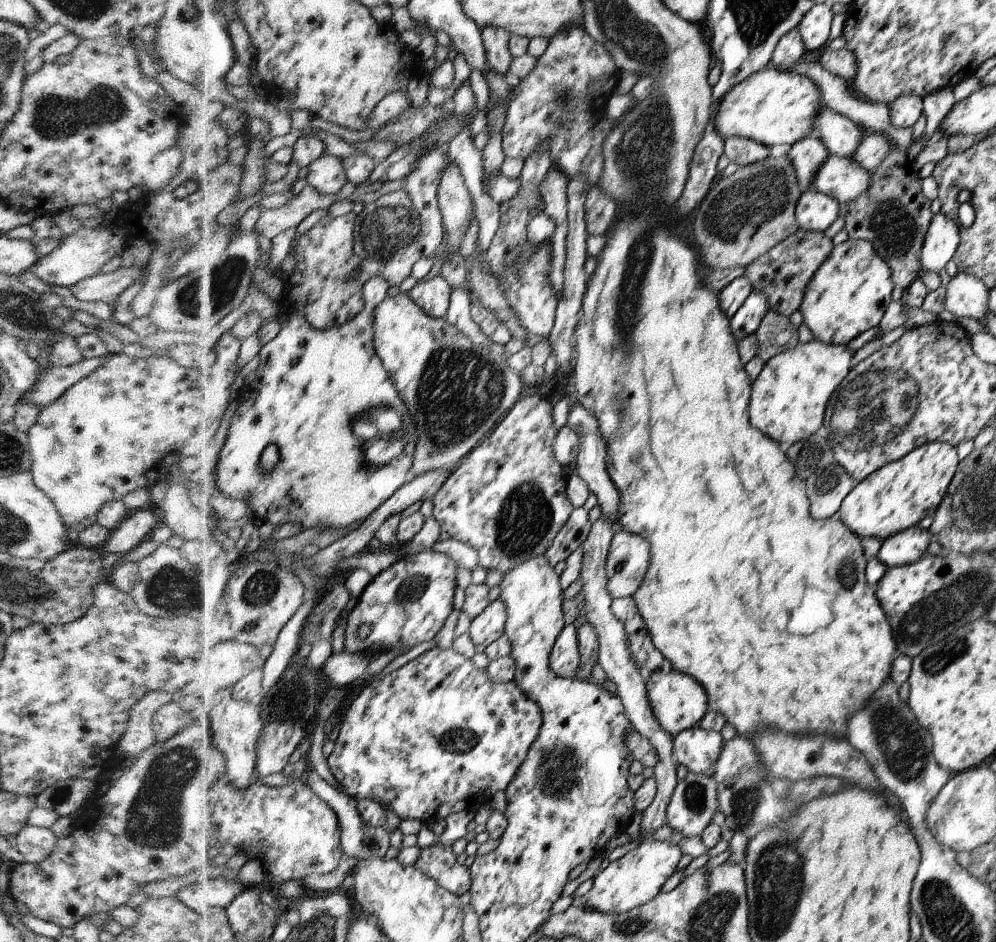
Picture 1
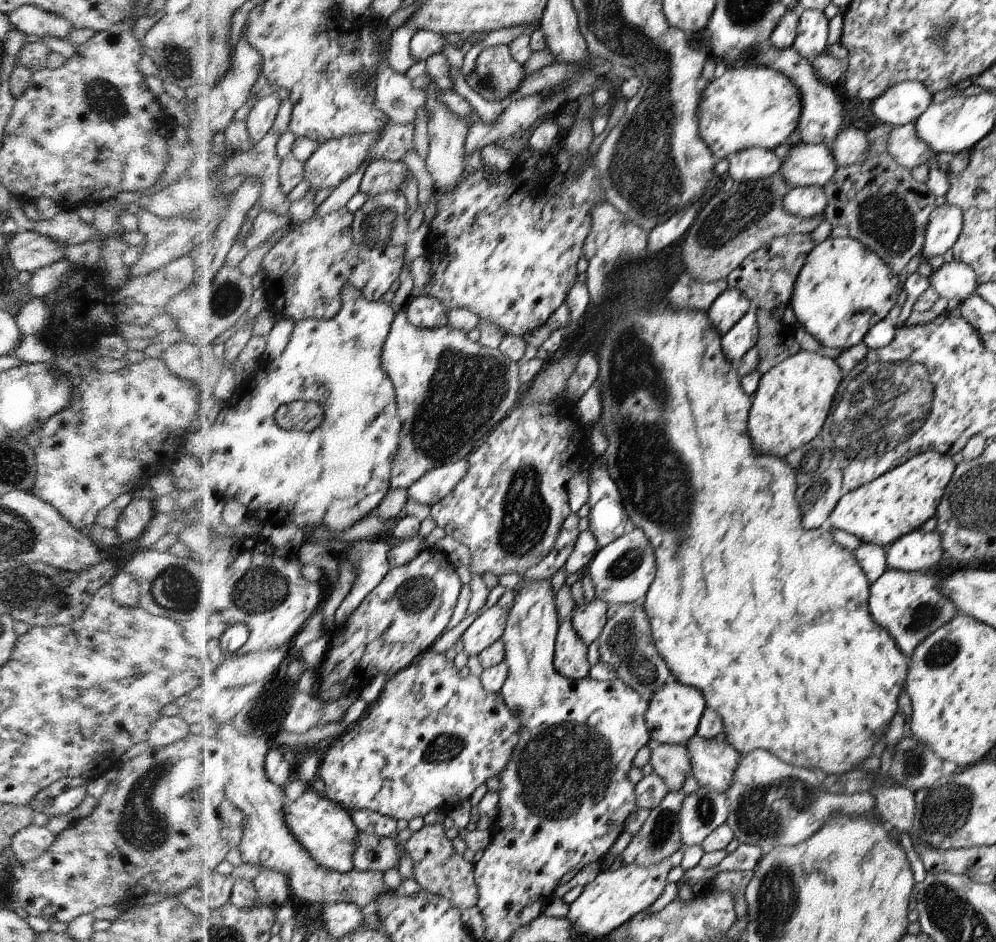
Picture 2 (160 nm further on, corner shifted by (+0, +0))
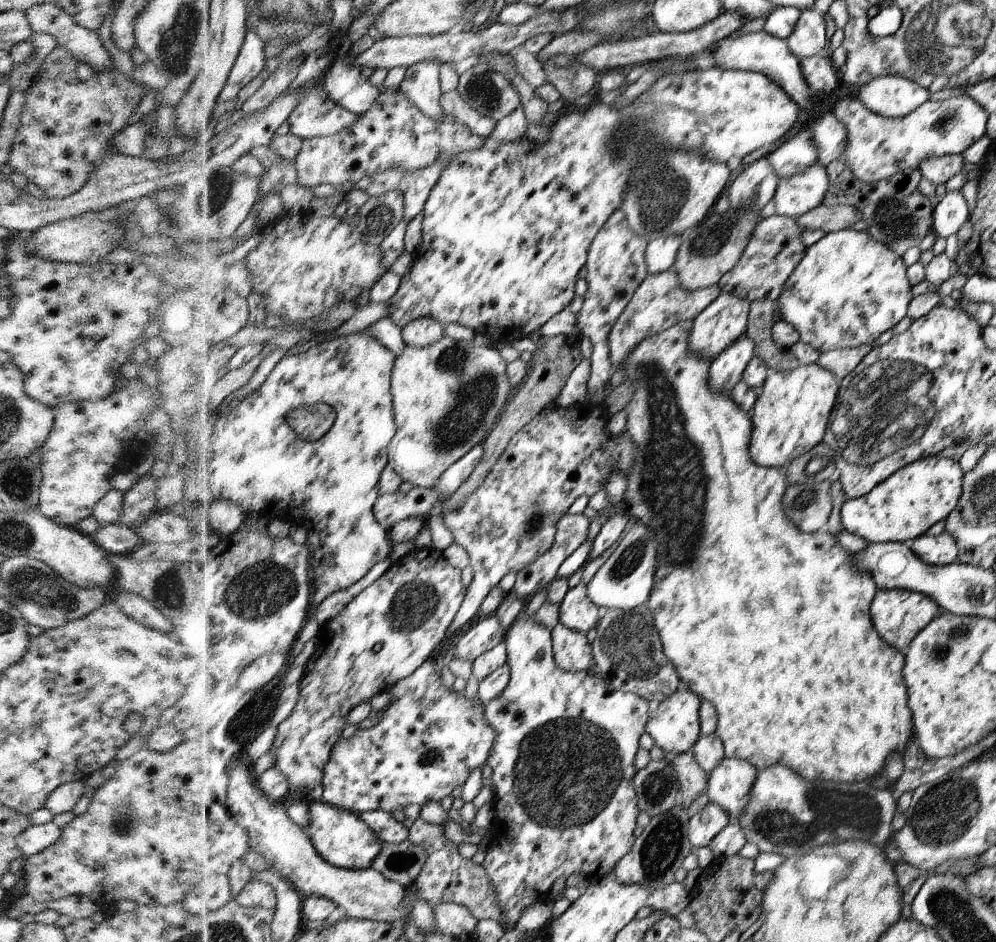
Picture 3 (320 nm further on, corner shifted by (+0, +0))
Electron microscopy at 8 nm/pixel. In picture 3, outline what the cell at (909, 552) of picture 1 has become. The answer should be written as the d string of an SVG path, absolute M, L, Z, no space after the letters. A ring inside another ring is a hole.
M945 530L938 536L919 536L910 542L910 547L918 558L929 565L949 565L959 556L958 543Z

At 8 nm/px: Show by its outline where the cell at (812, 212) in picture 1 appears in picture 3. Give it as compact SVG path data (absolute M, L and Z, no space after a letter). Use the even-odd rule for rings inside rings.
M818 162L798 174L779 179L773 196L777 214L802 217L823 204L830 186L826 169Z

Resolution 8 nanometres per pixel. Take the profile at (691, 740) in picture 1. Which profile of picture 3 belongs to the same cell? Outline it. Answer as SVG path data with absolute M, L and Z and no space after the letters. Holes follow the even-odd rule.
M725 758L708 774L706 794L710 802L723 807L732 823L738 822L751 800L758 769L744 759Z

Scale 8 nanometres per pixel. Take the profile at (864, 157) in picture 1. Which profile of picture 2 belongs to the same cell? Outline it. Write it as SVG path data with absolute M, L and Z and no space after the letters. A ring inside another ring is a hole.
M854 126L840 129L829 149L838 167L861 164L868 158L869 144L865 130Z

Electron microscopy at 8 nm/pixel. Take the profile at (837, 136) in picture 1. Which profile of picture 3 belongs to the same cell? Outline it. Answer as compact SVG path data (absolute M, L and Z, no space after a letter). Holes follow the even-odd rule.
M762 30L730 35L725 39L716 41L710 48L712 60L718 67L765 74L772 82L776 82L778 86L782 87L797 104L812 110L815 99L812 101L810 95L814 94L804 80L799 58L792 54L787 44L787 39L772 36L769 32Z

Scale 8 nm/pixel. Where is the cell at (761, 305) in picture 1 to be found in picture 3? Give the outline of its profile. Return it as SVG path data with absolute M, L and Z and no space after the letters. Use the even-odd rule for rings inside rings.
M744 334L734 345L729 346L711 362L710 388L716 393L730 394L733 386L743 380L748 363L755 356L755 342Z

